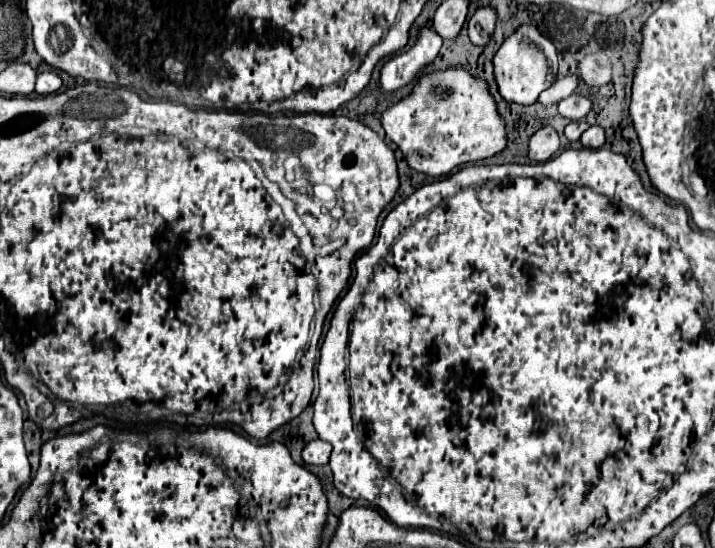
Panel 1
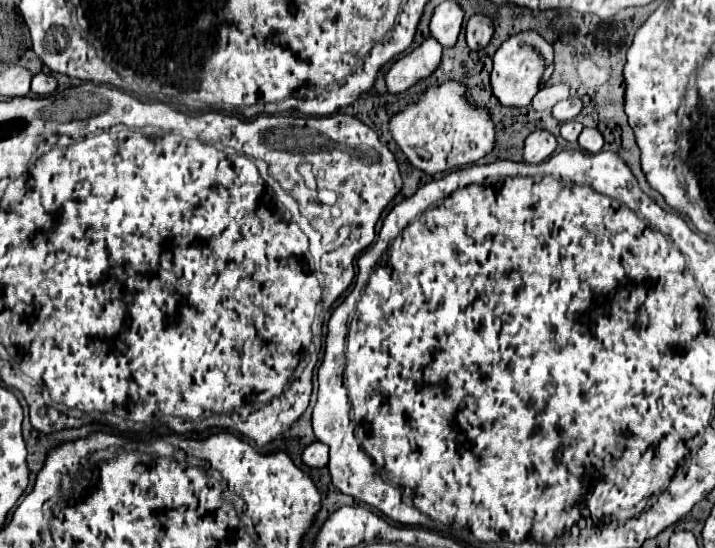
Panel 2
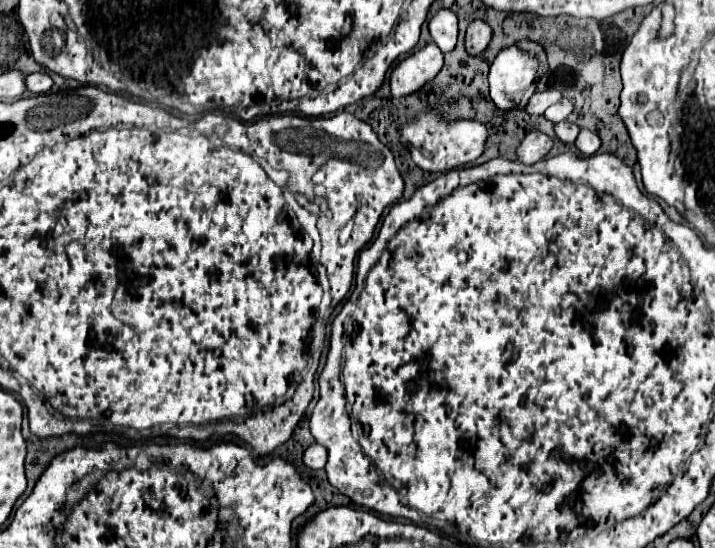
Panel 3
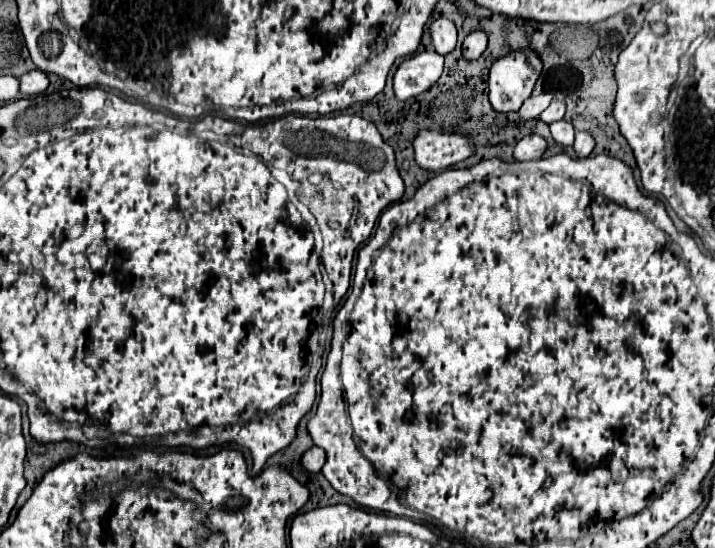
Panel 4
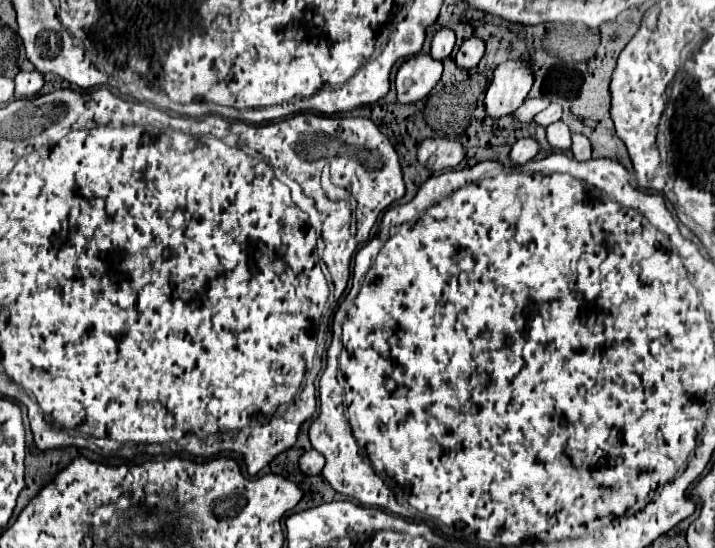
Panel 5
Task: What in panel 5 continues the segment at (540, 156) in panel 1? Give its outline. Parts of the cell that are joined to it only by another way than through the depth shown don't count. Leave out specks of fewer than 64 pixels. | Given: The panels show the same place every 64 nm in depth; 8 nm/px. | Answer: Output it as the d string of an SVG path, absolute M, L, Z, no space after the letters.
M522 138L512 146L510 158L514 164L526 164L538 154L538 150L540 150L540 144L534 138Z

